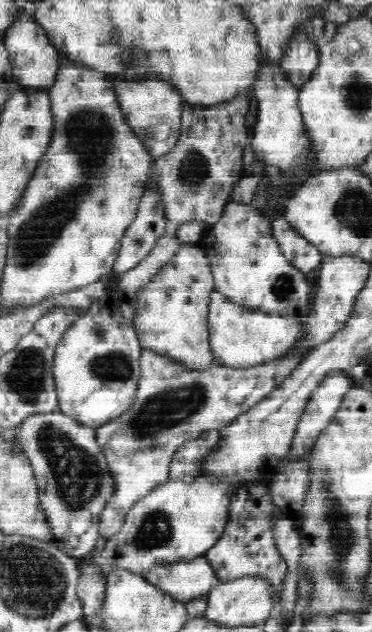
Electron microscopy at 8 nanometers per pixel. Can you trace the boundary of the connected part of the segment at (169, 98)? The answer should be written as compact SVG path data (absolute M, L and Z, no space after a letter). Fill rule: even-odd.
M115 82L114 91L118 97L118 105L126 118L126 123L134 129L134 133L141 139L148 153L153 159L167 154L176 145L179 140L183 104L185 103L181 93L171 84L165 82ZM159 124L169 124L170 135L165 140L157 140L151 133L151 126L159 126Z

